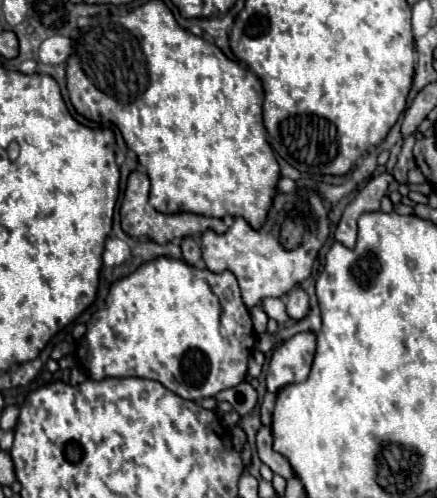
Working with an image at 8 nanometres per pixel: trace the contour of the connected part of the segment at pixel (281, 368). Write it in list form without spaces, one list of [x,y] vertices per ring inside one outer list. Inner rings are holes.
[[[298,332],[292,338],[288,338],[282,346],[278,346],[270,356],[266,372],[268,392],[278,392],[280,388],[292,382],[304,382],[304,378],[308,378],[310,374],[314,350],[314,332]]]

